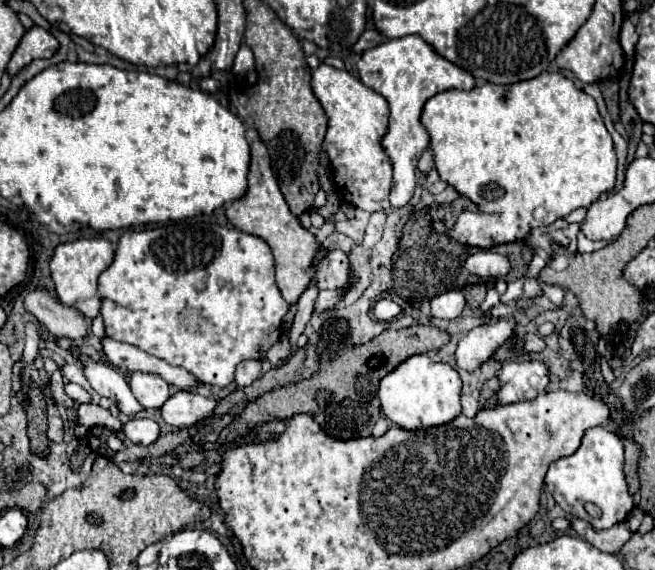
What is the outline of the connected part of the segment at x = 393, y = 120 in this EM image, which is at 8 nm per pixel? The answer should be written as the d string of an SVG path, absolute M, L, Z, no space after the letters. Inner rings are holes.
M406 35L400 39L384 41L382 45L364 51L364 55L360 57L356 65L358 65L360 81L366 87L380 93L390 105L390 129L386 137L382 139L382 147L386 149L394 165L394 183L390 191L390 203L392 207L400 209L408 205L408 201L414 195L416 163L420 159L420 153L430 143L430 135L420 121L424 103L440 91L472 89L476 85L476 77L472 77L472 73L466 73L462 67L446 61L442 55L434 51L432 45L428 45L418 35Z

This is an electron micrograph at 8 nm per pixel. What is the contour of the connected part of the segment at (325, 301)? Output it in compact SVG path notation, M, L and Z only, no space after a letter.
M332 289L332 291L320 291L314 303L314 313L324 313L332 307L336 307L344 299L344 289Z

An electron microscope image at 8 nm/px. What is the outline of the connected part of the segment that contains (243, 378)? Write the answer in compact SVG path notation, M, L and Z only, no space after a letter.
M242 361L236 369L236 383L240 389L252 385L260 377L262 377L262 363L260 361Z

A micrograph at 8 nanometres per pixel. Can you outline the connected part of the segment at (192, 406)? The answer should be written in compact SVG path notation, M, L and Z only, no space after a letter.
M178 391L162 405L162 419L178 429L194 427L196 423L214 417L216 399L204 397L196 391Z

